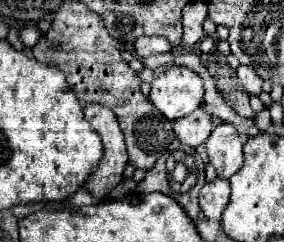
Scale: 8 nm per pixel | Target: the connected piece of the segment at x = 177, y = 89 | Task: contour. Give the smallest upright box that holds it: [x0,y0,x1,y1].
[147,66,203,120]

